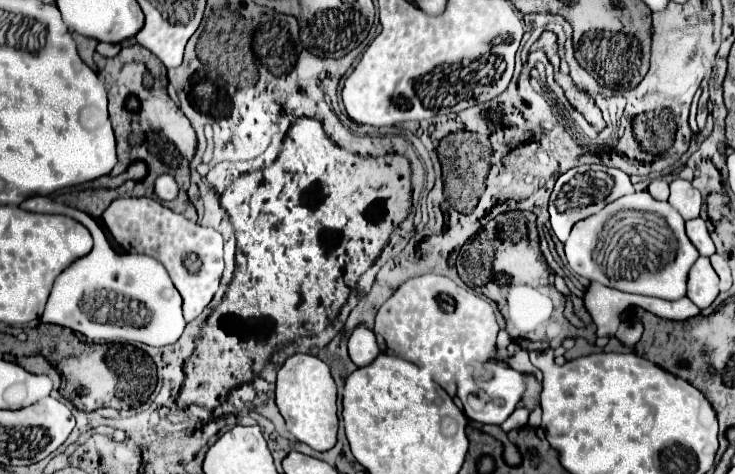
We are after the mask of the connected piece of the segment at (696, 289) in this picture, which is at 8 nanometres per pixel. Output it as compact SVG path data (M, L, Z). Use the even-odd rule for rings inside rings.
M698 257L688 273L686 297L700 309L706 309L718 297L718 275L708 257Z

